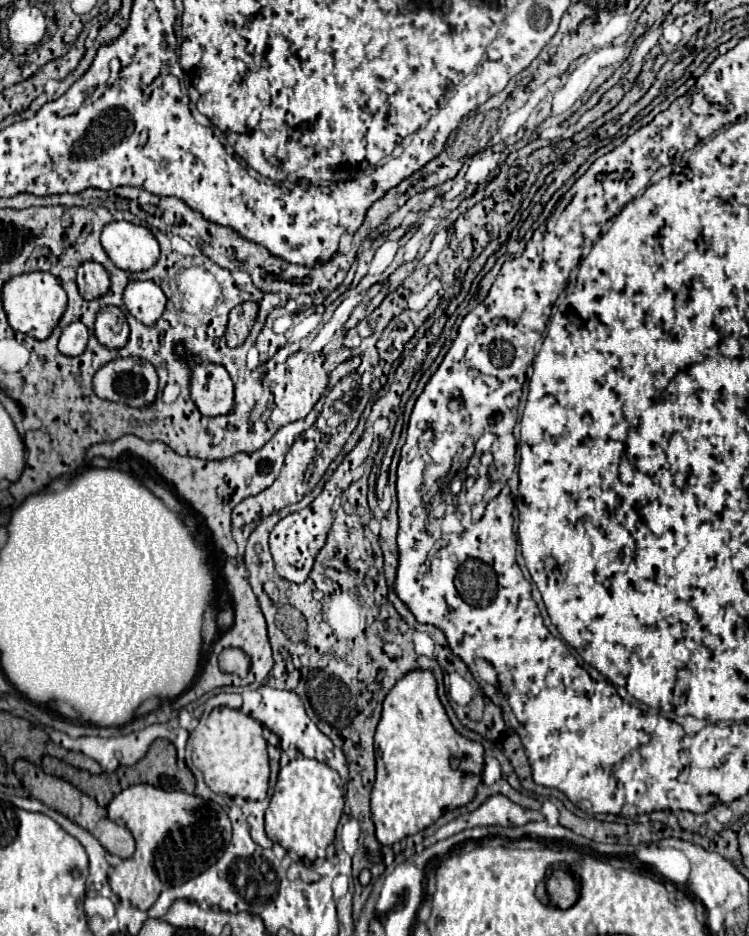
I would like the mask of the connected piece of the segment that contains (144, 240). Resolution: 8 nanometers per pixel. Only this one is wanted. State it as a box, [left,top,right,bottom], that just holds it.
[102,220,160,272]

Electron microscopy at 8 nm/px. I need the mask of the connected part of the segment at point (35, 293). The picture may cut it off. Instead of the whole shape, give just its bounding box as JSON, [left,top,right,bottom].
[2,272,66,340]

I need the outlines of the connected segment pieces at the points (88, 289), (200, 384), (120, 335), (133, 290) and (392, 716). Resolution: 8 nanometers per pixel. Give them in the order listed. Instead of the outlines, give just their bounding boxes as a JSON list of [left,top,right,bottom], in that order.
[[78,262,110,300],[190,362,234,416],[96,306,130,348],[124,282,166,326],[372,670,484,846]]

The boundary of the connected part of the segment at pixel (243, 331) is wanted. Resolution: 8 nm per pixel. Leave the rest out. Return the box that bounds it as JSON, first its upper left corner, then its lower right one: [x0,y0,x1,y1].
[226,302,258,348]

